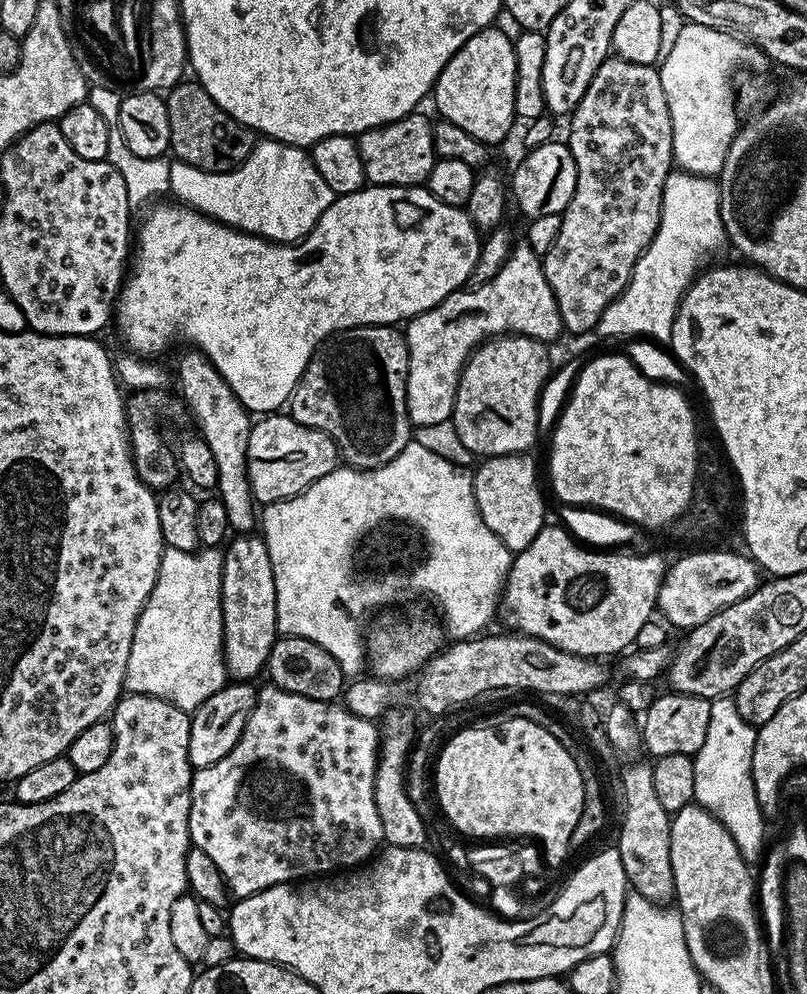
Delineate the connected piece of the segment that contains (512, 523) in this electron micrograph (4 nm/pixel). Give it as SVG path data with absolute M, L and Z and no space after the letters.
M531 455L490 456L472 476L472 489L482 522L494 530L494 534L513 554L526 550L534 538L546 527L544 520L544 496L536 481L536 464Z

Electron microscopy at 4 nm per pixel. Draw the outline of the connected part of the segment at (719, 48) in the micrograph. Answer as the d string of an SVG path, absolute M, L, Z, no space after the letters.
M685 23L683 27L684 29L673 40L671 37L658 64L662 90L666 90L666 102L670 106L672 158L683 171L693 172L699 176L715 177L724 165L728 146L738 127L738 119L736 120L738 105L734 95L736 67L739 66L740 59L744 59L748 64L756 64L762 60L762 56L753 45L727 30L690 23Z

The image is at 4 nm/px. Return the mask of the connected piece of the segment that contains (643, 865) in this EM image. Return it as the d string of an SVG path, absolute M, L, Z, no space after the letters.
M651 763L630 765L624 772L624 821L620 824L618 851L631 891L655 904L667 905L676 891L674 870L670 866L671 825L670 813L662 810L654 791Z

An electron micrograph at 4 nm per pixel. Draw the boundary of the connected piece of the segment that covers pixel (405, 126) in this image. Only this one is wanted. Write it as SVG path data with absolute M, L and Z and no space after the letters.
M420 115L403 116L401 120L385 124L383 128L371 128L359 133L362 166L366 170L366 181L369 185L406 188L420 186L427 181L438 157L432 133L433 121Z

